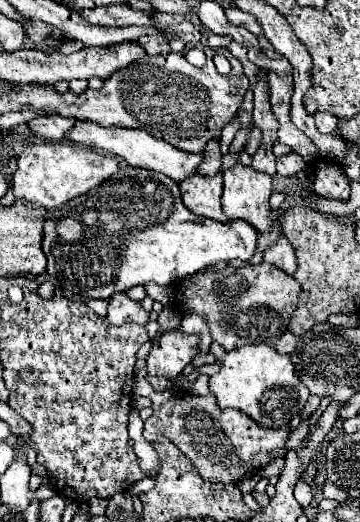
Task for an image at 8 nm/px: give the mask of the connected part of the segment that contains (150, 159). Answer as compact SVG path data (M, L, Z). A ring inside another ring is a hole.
M78 120L74 124L74 128L70 132L64 134L66 140L70 142L78 142L84 144L92 150L104 150L110 152L114 156L120 156L122 160L126 160L130 166L138 166L138 168L146 168L146 170L154 170L154 172L162 172L166 176L170 176L176 182L182 182L186 176L196 174L196 166L202 162L202 154L190 154L190 152L182 152L170 144L166 144L164 140L158 140L154 136L150 136L146 130L130 130L130 128L104 128L98 126L94 122L86 122L86 120Z

